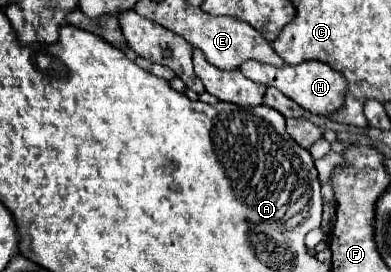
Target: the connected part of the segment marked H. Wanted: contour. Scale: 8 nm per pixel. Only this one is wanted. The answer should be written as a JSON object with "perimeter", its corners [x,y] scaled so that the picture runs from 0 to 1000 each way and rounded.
{"perimeter":[[[624,224],[614,246],[624,283],[706,320],[726,349],[737,349],[747,371],[757,371],[767,393],[808,415],[808,423],[839,423],[844,408],[859,408],[880,379],[880,342],[885,342],[885,305],[870,268],[859,268],[849,246],[818,224],[777,224],[762,239],[726,239],[726,246],[696,246],[665,224]]]}

